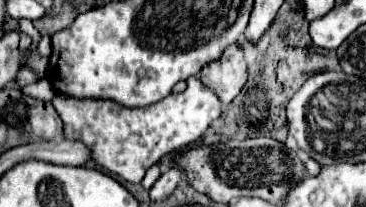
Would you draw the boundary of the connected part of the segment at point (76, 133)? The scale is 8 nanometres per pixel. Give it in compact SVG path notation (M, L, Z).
M197 77L187 79L187 89L179 95L171 93L159 103L129 109L113 101L73 101L73 97L53 97L53 107L63 121L63 137L81 141L91 151L91 161L117 173L129 183L141 183L145 171L161 157L181 151L195 143L221 117L223 105L215 93Z

